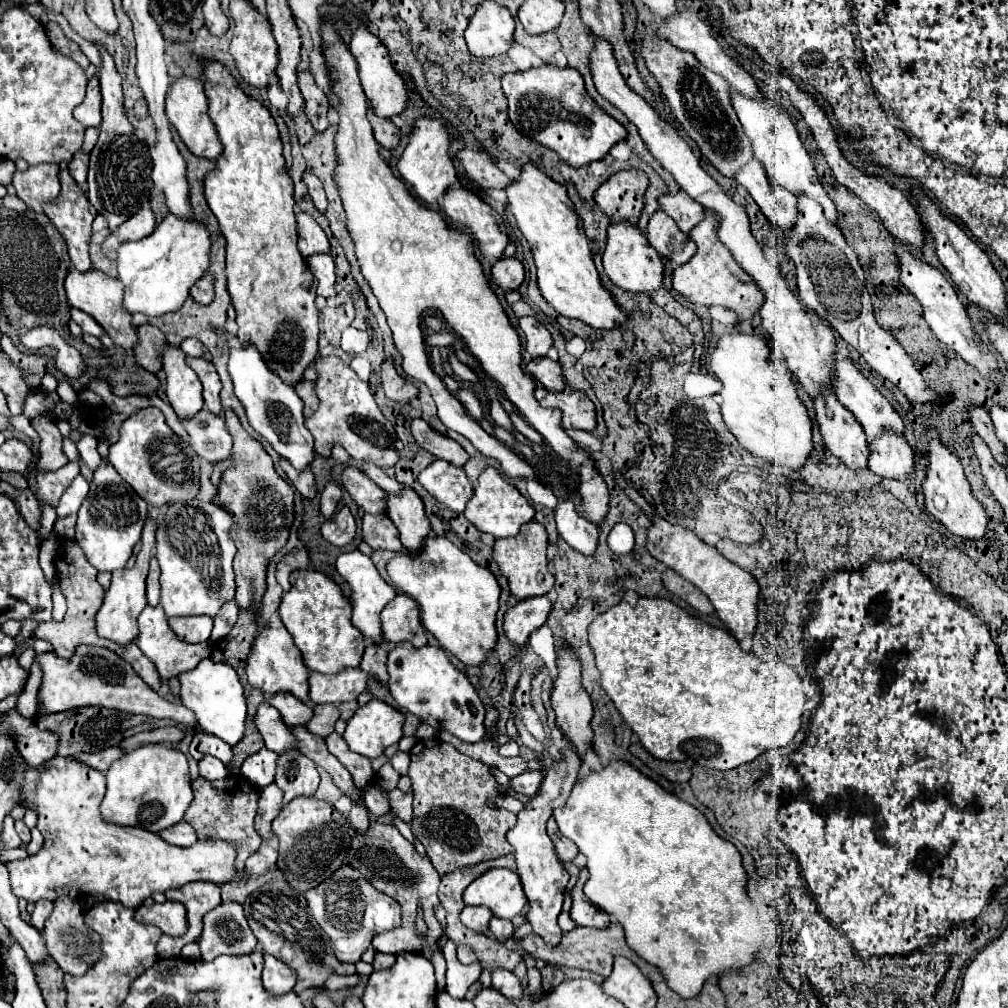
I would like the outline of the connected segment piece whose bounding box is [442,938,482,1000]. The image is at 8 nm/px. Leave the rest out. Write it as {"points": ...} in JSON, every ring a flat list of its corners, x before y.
{"points":[[448,938,444,948,444,958,448,962,448,970,446,970,446,992,456,998,456,1000,462,1000,468,986,472,982,476,982,482,974,482,964,480,962,474,962,474,964,468,964,464,966,458,958,456,958,456,944]]}

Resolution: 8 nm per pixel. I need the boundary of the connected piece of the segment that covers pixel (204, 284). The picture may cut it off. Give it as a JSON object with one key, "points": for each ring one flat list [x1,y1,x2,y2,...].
{"points":[[208,274,208,276,204,276,202,280,198,280,198,282,194,284,194,288,190,290,190,294,192,294,192,298,194,298,196,302,200,302,200,304,210,304,210,302,214,300,214,276]]}

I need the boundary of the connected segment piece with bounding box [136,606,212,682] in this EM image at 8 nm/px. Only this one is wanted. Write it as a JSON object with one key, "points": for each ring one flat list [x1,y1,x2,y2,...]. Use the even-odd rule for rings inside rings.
{"points":[[146,606,138,618,138,624,140,624,140,636,136,640,136,644,140,646,140,650,152,658,152,662,156,664,156,670,160,672,160,678,164,682,168,682,170,678,186,672,186,670,192,670,198,666,198,662,206,656,210,656,212,648,210,648,210,642,202,642,202,644,186,644,182,642,180,638,176,638,176,634,172,632,172,628,168,626,166,622,166,614,162,610,162,606]]}

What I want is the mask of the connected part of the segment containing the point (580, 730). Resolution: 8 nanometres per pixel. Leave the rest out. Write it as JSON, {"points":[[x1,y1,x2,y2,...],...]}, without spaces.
{"points":[[564,648,564,654,558,660,558,676,554,680,554,690,552,690,552,708,556,712,556,724,562,730,564,738,570,742,570,746,584,756,586,750,592,748,592,728,590,728,590,720,592,720,592,702,590,696,586,694,586,690,580,684,580,662,574,656,572,650]]}

